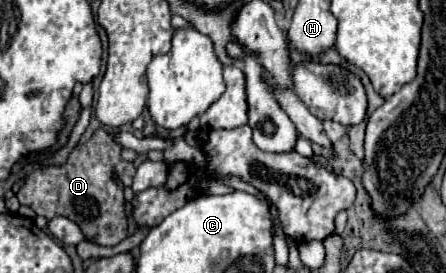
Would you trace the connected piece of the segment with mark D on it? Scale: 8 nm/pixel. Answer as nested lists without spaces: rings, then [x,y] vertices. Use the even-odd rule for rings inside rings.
[[[100,128],[86,144],[70,152],[64,166],[32,172],[16,196],[20,204],[30,206],[38,216],[70,218],[82,228],[90,242],[98,242],[102,246],[116,246],[128,236],[124,188],[132,186],[132,178],[136,172],[136,166],[132,162],[122,160],[122,150],[124,148],[116,142],[116,134]]]

